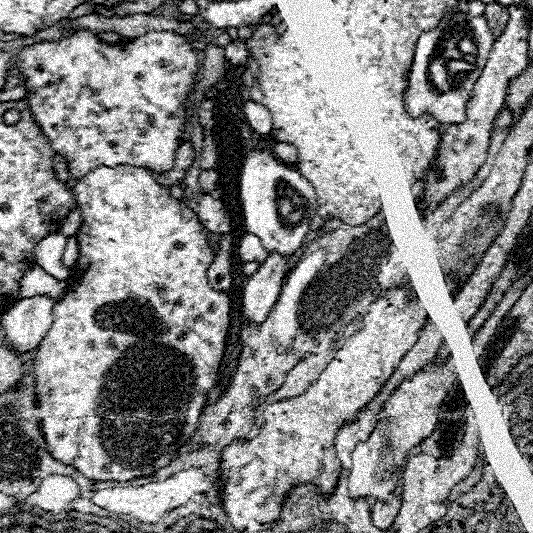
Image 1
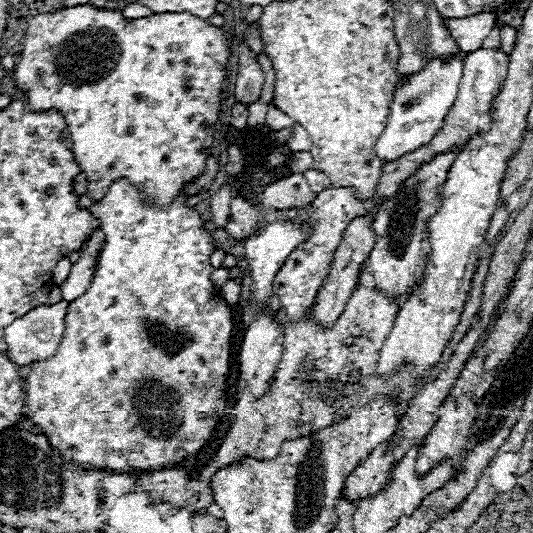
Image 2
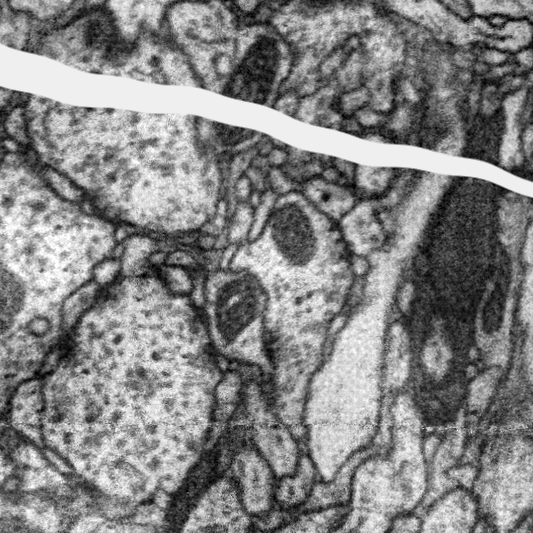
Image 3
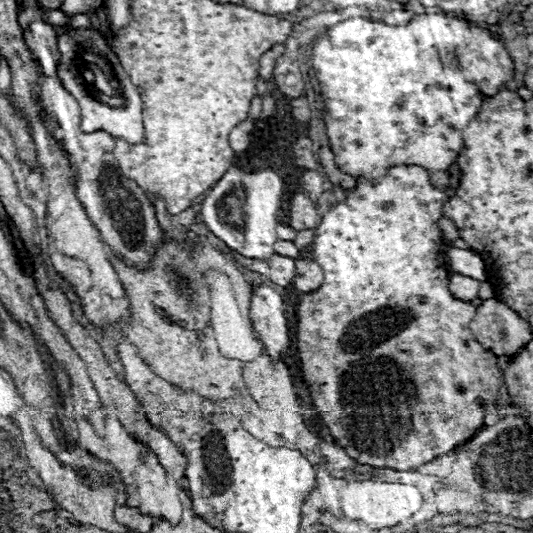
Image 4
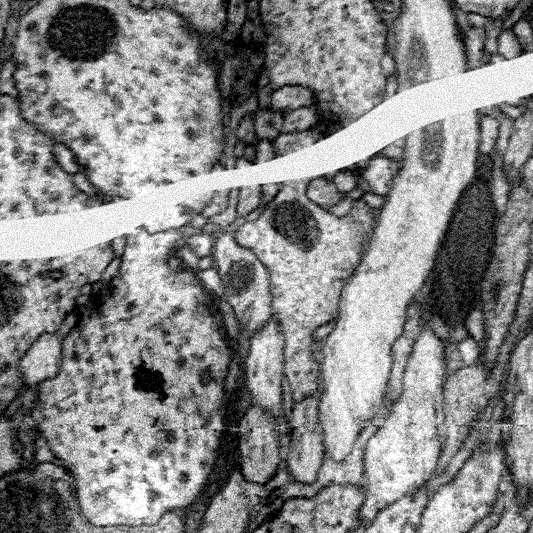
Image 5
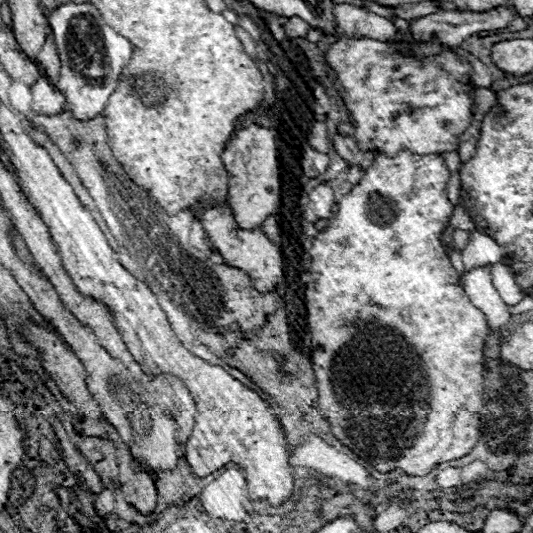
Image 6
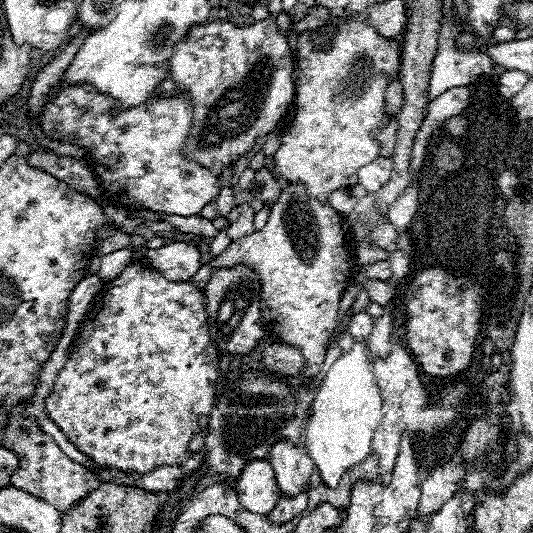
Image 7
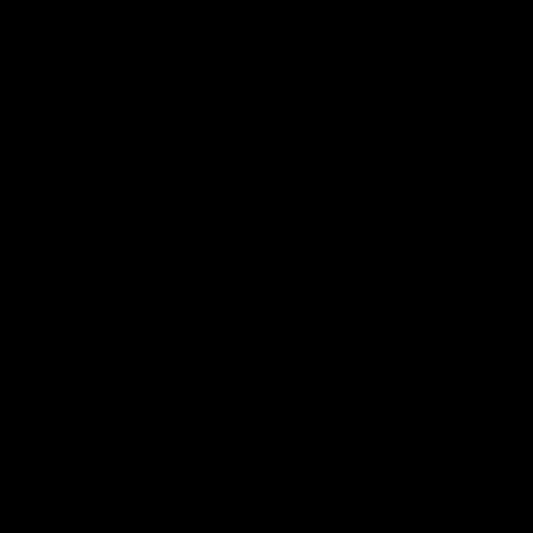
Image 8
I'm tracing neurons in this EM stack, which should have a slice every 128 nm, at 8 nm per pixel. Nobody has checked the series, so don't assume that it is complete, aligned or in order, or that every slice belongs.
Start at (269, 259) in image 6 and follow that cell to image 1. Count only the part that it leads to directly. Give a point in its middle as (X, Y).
(261, 294)

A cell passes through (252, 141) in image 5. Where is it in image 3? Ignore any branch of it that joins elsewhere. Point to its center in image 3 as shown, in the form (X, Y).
(259, 181)

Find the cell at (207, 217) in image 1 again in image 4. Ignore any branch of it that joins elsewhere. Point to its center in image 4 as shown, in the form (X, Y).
(302, 213)

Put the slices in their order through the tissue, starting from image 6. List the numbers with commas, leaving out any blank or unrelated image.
6, 1, 4, 2, 5, 3, 7

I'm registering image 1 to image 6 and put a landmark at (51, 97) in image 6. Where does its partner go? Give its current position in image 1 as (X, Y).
(491, 91)

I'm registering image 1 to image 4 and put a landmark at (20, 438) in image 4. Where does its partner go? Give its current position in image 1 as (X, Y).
(523, 432)

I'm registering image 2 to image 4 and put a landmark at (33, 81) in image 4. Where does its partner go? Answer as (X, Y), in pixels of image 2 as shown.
(499, 81)

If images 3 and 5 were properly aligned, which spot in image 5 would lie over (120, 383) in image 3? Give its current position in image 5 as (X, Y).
(128, 380)

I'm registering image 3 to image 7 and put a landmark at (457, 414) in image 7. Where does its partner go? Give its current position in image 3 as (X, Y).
(453, 431)

